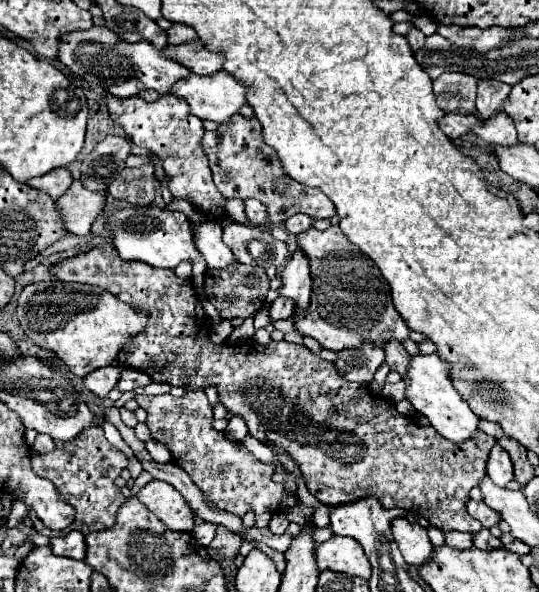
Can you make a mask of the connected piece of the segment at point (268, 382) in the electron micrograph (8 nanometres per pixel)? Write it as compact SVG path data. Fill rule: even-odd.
M99 244L89 252L59 260L51 266L51 274L61 282L101 286L121 302L147 312L149 322L145 330L137 334L133 342L121 350L121 354L117 354L113 364L141 370L149 374L153 382L185 386L187 390L191 390L191 386L203 390L215 386L221 404L227 412L241 416L247 422L253 438L263 444L271 444L275 454L285 452L293 458L309 492L327 508L337 506L339 502L353 502L357 498L377 498L383 508L411 510L443 532L459 530L475 534L481 530L481 524L467 514L465 504L469 500L469 490L485 476L489 450L497 442L493 436L477 430L469 442L453 446L453 442L441 438L441 434L437 434L431 426L425 428L415 420L401 416L389 400L371 394L369 386L347 382L339 376L331 362L317 358L301 344L289 344L285 340L269 342L267 346L261 346L255 340L245 340L241 344L213 344L209 338L210 323L205 324L205 312L191 280L177 278L173 270L145 266L143 262L125 262L117 256L111 244Z

